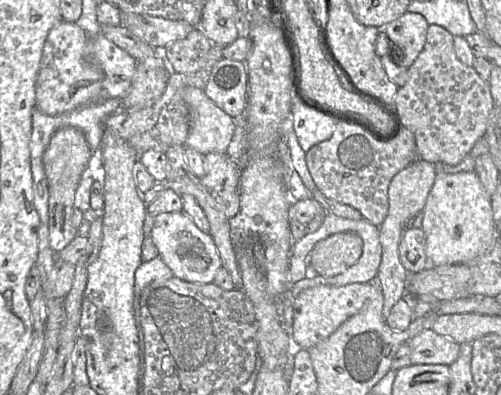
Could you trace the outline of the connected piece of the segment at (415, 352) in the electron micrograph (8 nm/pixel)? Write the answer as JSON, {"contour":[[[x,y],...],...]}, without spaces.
{"contour":[[[431,328],[422,331],[408,342],[411,364],[450,366],[459,355],[460,344],[443,337]]]}

